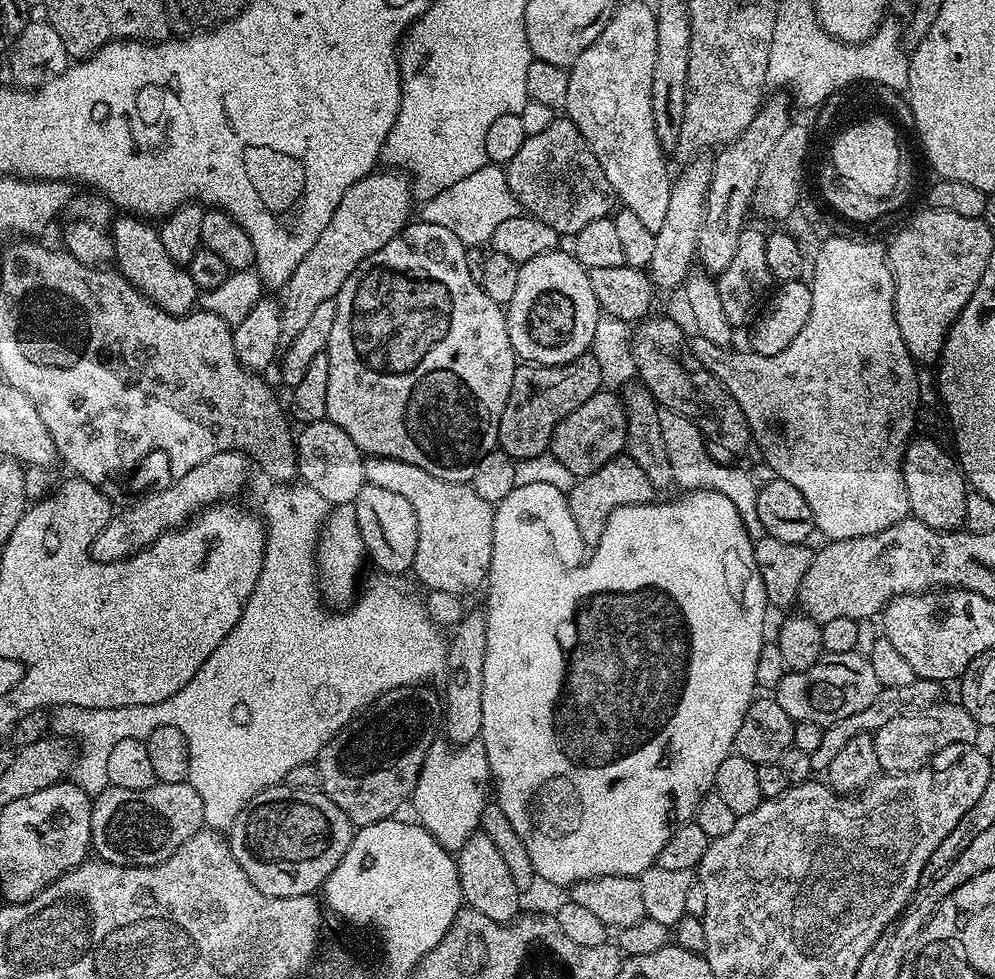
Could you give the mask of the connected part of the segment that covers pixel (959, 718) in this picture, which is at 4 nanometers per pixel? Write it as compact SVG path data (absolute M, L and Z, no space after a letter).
M937 702L929 708L909 710L890 718L886 726L882 726L874 733L874 750L885 773L914 772L918 768L925 767L935 752L940 752L951 744L968 744L975 738L978 725L974 718L970 718L963 704L944 703Z

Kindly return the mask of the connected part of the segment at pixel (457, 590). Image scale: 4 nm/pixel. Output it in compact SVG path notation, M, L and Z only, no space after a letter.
M381 456L365 459L364 479L374 486L383 486L393 494L402 494L402 498L414 506L414 518L418 518L418 550L414 554L412 568L417 578L425 584L425 589L447 590L450 594L467 597L468 592L487 581L494 542L494 506L486 502L486 498L478 498L471 483L446 482L442 478L434 478L434 474L426 474L422 466L410 466L410 462Z

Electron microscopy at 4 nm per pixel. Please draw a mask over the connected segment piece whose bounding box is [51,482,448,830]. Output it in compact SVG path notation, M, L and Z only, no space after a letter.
M296 482L291 486L272 486L268 492L268 497L264 500L264 512L262 511L262 523L264 525L262 570L258 574L258 582L254 586L250 598L244 603L242 618L238 618L238 622L232 627L230 634L226 634L226 638L222 638L218 650L214 650L214 654L210 654L210 658L206 658L206 662L202 662L198 674L194 674L194 678L190 678L190 682L186 682L186 686L182 686L182 690L178 690L178 694L174 694L162 702L154 702L150 706L79 708L78 706L62 704L51 713L51 731L57 737L67 738L69 741L77 740L80 743L80 752L78 748L78 755L74 760L74 783L81 790L95 794L101 792L103 788L109 787L106 758L110 758L110 750L114 750L114 746L118 746L118 742L122 742L122 738L147 741L148 735L157 726L169 724L182 730L182 734L186 734L186 742L190 750L188 780L194 786L194 790L198 790L198 795L202 797L202 814L205 825L212 830L227 830L232 827L234 818L243 810L246 802L250 802L250 798L254 798L262 790L281 783L284 776L290 774L290 770L294 770L294 766L302 766L315 761L317 754L322 750L322 746L326 746L326 742L330 742L333 734L341 732L357 714L363 712L379 696L395 688L423 685L427 681L424 679L427 678L431 668L443 669L444 659L448 653L445 637L442 635L441 629L437 628L436 623L426 614L421 597L419 595L416 597L412 593L411 586L400 581L403 579L399 575L376 574L376 577L368 585L366 585L367 583L363 585L362 591L353 599L351 605L343 610L333 610L326 606L322 599L321 589L318 587L316 545L320 539L320 529L324 527L329 511L328 500L322 498L322 494L318 494L318 490L314 490L306 482Z

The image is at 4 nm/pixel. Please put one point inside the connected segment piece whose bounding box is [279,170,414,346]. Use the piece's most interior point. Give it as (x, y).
(375, 209)

